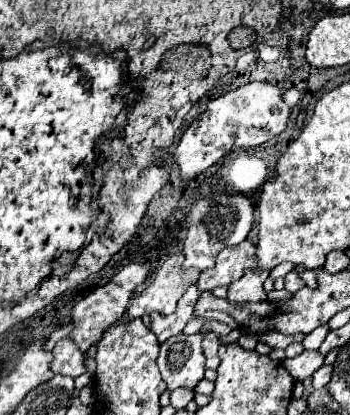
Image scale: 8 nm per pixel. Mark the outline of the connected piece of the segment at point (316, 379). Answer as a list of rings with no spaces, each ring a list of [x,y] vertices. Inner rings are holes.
[[[323,365],[319,367],[315,373],[313,373],[313,387],[319,389],[319,387],[325,387],[331,379],[331,373],[333,373],[333,367],[331,365]]]

